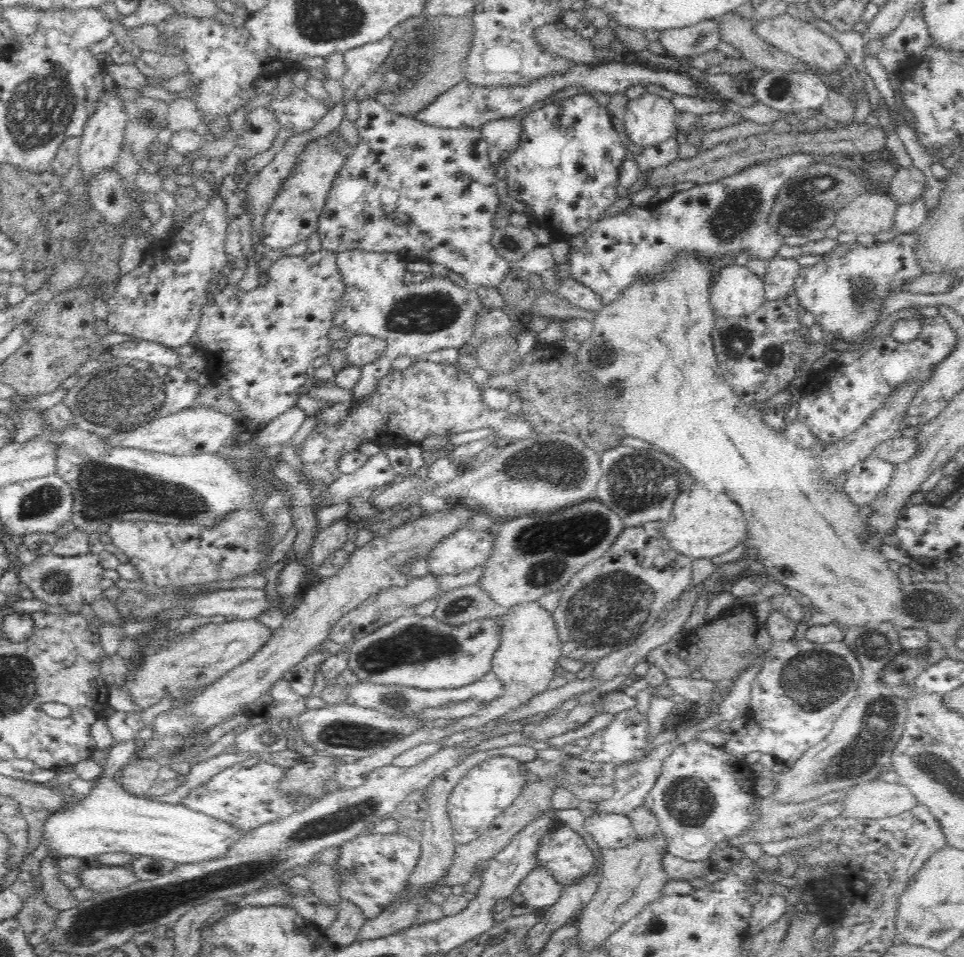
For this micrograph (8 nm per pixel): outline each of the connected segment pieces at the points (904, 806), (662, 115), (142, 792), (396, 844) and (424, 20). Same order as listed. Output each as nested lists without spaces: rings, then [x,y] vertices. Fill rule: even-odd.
[[[868,781],[850,788],[843,805],[843,818],[890,818],[914,808],[918,800],[898,781]]]
[[[647,92],[641,98],[628,102],[624,116],[625,133],[632,144],[637,144],[642,148],[656,146],[664,141],[669,142],[674,137],[673,134],[677,129],[676,114],[677,111],[670,100]]]
[[[134,757],[130,763],[119,770],[117,781],[126,792],[143,797],[149,794],[158,781],[160,768],[160,763],[156,759]]]
[[[400,832],[361,833],[340,847],[338,862],[333,865],[337,870],[341,898],[358,906],[364,913],[364,918],[376,918],[399,897],[405,882],[414,872],[420,855],[420,840],[414,840]]]
[[[424,10],[399,26],[404,35],[396,40],[390,56],[377,74],[363,85],[363,92],[376,99],[386,110],[415,117],[446,90],[465,81],[467,59],[474,41],[474,19],[472,12],[464,16],[432,16]]]

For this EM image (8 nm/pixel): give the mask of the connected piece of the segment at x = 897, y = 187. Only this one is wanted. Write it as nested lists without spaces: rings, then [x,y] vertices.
[[[899,167],[887,191],[897,203],[904,204],[920,198],[925,185],[925,175],[918,168]]]

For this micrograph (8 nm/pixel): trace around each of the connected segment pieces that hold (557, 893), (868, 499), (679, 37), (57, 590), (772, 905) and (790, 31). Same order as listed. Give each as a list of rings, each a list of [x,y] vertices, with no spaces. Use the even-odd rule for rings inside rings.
[[[536,867],[520,884],[518,890],[523,897],[523,903],[537,908],[554,906],[561,896],[564,886],[554,879],[550,869]]]
[[[870,456],[858,462],[849,472],[843,489],[859,507],[869,506],[890,486],[894,476],[894,463]]]
[[[708,19],[690,26],[664,30],[658,40],[665,49],[665,55],[683,61],[716,49],[721,42],[720,23],[718,19]]]
[[[53,553],[39,556],[17,572],[22,586],[30,589],[34,598],[56,606],[57,610],[72,613],[78,613],[84,606],[91,605],[96,596],[116,586],[121,580],[117,570],[106,570],[100,565],[99,556],[91,553],[81,556],[55,556]]]
[[[765,893],[760,901],[753,905],[747,928],[748,936],[754,936],[776,922],[786,912],[786,906],[788,904],[784,897]]]
[[[786,12],[777,17],[758,21],[754,25],[756,35],[760,36],[766,43],[791,54],[801,62],[816,64],[818,68],[829,72],[846,71],[846,62],[849,60],[840,43],[829,34],[820,31],[816,25],[808,20],[794,17]]]

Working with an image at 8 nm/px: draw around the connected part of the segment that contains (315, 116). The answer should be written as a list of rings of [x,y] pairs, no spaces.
[[[298,87],[295,91],[284,100],[272,100],[266,107],[274,111],[282,128],[292,130],[292,136],[312,130],[331,110],[324,102],[312,98],[304,88]]]

